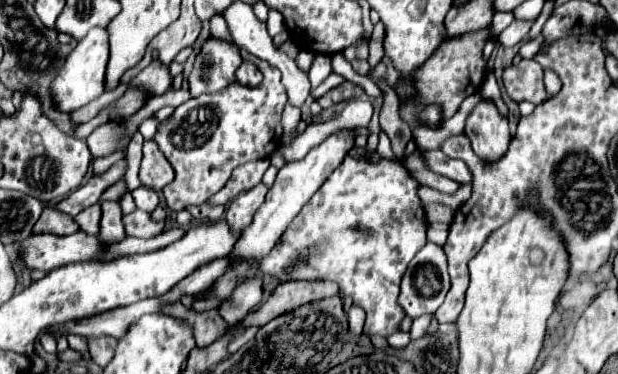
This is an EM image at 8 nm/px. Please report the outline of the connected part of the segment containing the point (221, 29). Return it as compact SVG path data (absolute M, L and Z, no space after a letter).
M213 16L211 18L211 36L217 38L217 40L223 40L223 42L233 42L231 34L229 34L229 26L225 22L223 16Z

